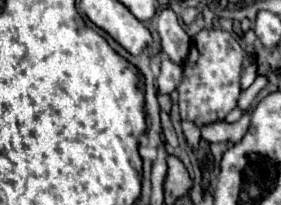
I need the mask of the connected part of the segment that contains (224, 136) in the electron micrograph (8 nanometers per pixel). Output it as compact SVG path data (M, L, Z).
M246 110L242 118L234 124L226 124L226 122L206 124L202 128L202 138L208 142L238 142L246 134L248 122L250 122L250 110Z

